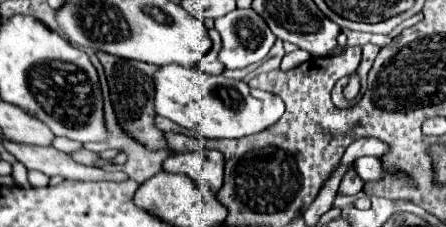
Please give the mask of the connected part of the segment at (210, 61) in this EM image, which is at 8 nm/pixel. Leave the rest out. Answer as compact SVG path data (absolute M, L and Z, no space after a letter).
M209 28L209 36L211 36L211 40L213 40L213 46L211 46L211 50L203 56L203 60L197 64L203 72L207 72L207 74L221 74L225 68L219 64L219 60L217 60L217 52L219 52L219 48L221 48L221 38L219 38L219 32L215 30L215 28Z

